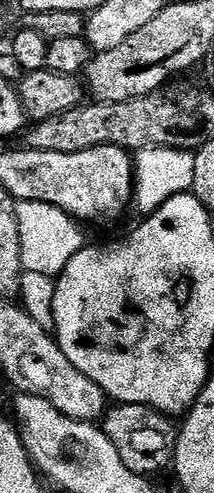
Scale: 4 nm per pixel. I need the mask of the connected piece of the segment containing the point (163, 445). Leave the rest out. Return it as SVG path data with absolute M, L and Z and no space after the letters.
M114 404L107 409L100 422L100 429L120 452L120 460L133 474L155 476L174 461L174 445L178 443L178 430L171 419L150 406L140 404Z

